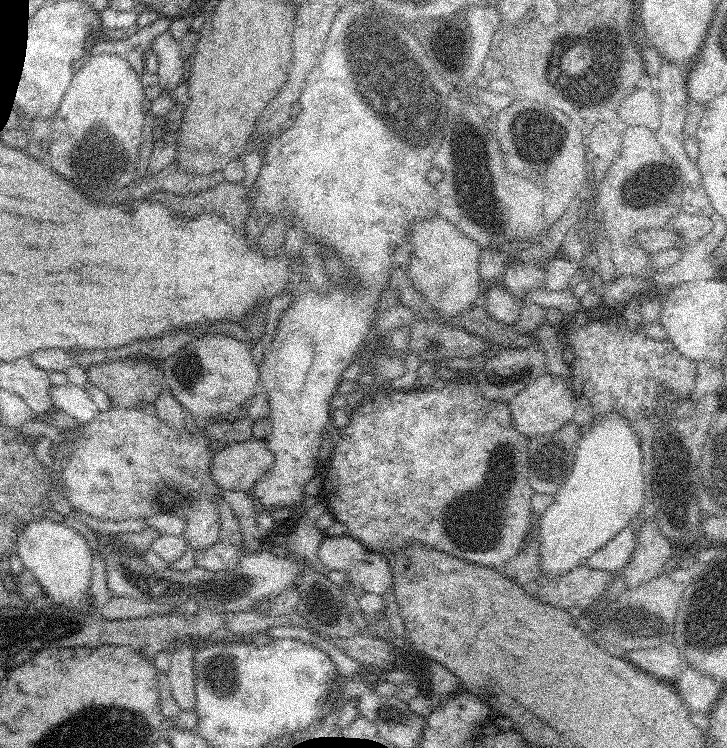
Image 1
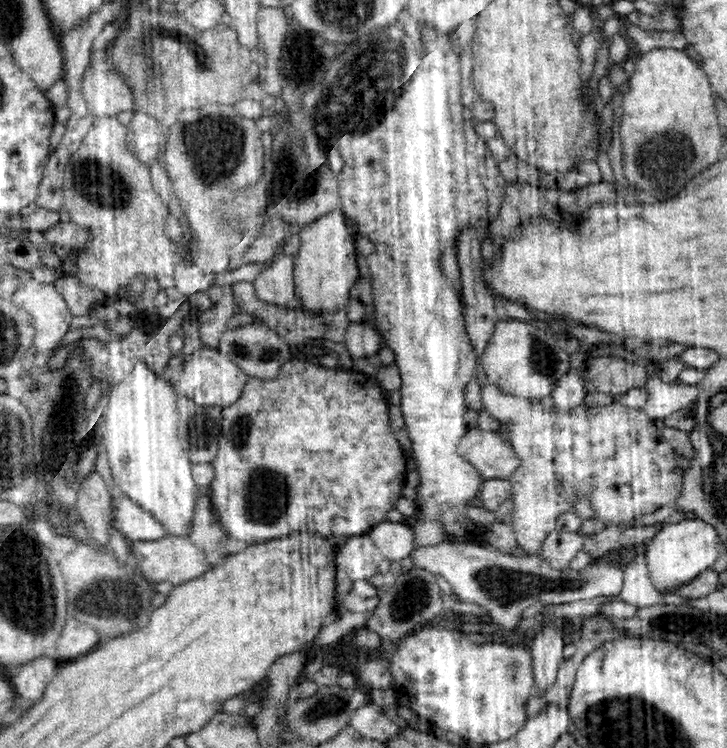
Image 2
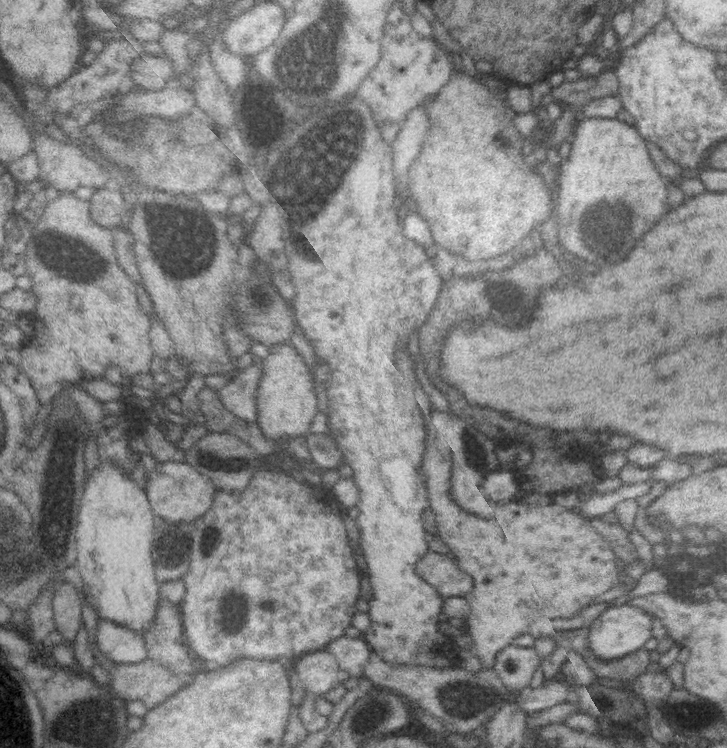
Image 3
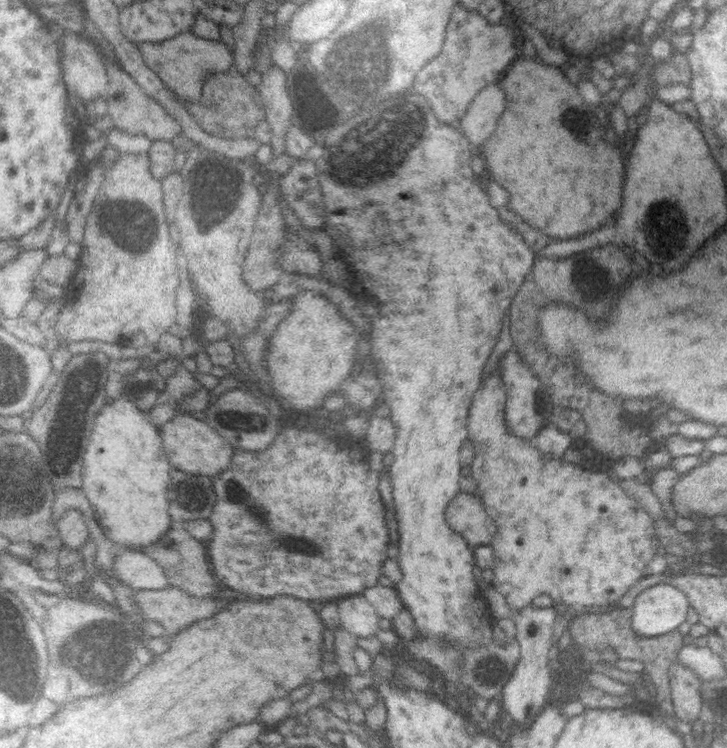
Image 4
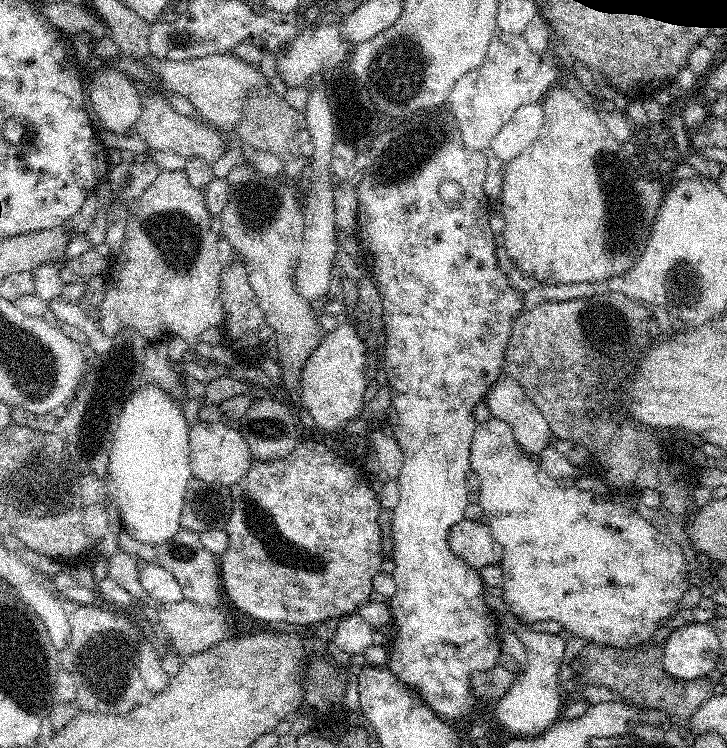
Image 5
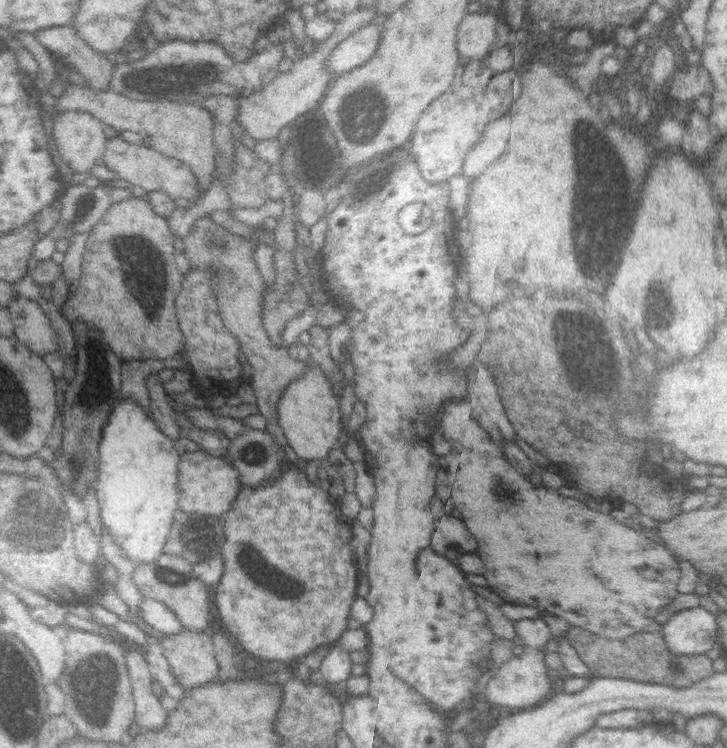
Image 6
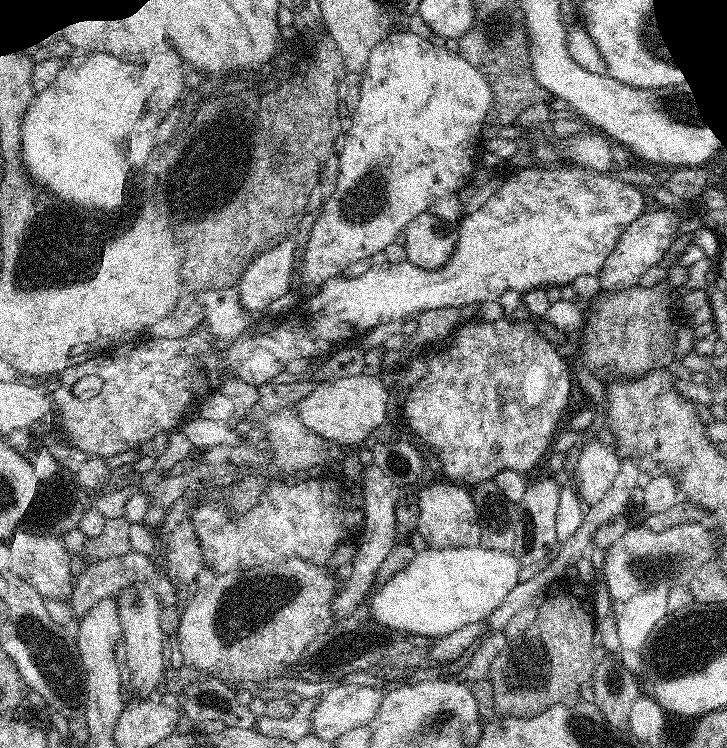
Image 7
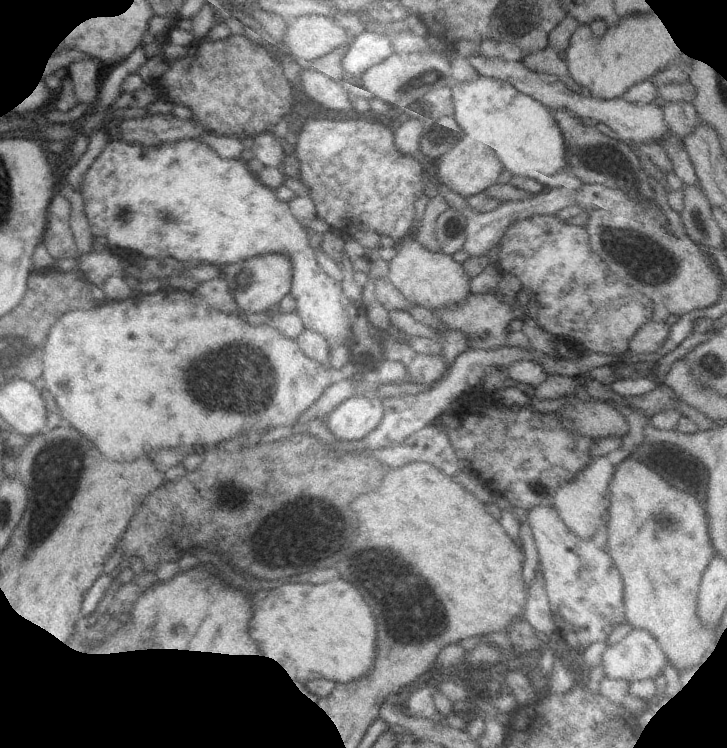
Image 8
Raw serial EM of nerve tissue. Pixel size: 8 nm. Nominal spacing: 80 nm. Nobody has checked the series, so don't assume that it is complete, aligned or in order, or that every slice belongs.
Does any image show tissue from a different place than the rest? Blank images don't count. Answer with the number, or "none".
none

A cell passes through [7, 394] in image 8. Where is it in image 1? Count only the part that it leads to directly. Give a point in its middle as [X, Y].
[58, 556]

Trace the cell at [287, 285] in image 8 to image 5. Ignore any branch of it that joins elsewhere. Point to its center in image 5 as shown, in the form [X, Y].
[470, 540]

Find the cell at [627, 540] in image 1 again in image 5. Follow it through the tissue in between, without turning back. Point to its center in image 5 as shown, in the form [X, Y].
[159, 584]

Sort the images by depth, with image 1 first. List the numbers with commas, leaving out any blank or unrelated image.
1, 2, 3, 4, 5, 6, 7, 8

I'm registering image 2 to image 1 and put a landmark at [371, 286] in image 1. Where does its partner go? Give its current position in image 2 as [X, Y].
[386, 272]

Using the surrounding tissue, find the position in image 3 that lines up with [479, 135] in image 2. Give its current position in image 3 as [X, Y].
[411, 227]

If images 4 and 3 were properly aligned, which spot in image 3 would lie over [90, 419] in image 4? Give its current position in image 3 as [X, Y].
[78, 476]

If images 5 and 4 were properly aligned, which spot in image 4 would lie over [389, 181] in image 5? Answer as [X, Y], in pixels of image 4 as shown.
[357, 170]

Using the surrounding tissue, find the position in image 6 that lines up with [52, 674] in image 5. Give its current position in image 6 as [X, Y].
[41, 691]

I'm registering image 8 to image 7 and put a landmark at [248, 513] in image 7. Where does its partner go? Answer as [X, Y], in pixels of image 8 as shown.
[588, 304]

